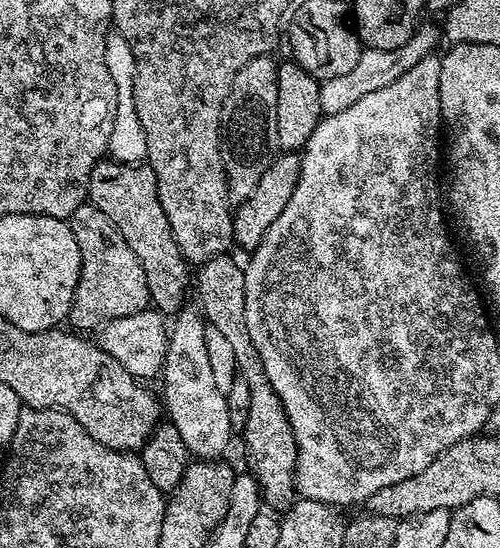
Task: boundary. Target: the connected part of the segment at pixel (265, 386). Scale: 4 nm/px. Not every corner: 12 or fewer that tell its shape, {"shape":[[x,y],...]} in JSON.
{"shape":[[244,267],[194,275],[198,309],[250,389],[241,431],[268,507],[295,501],[297,440],[245,324]]}

